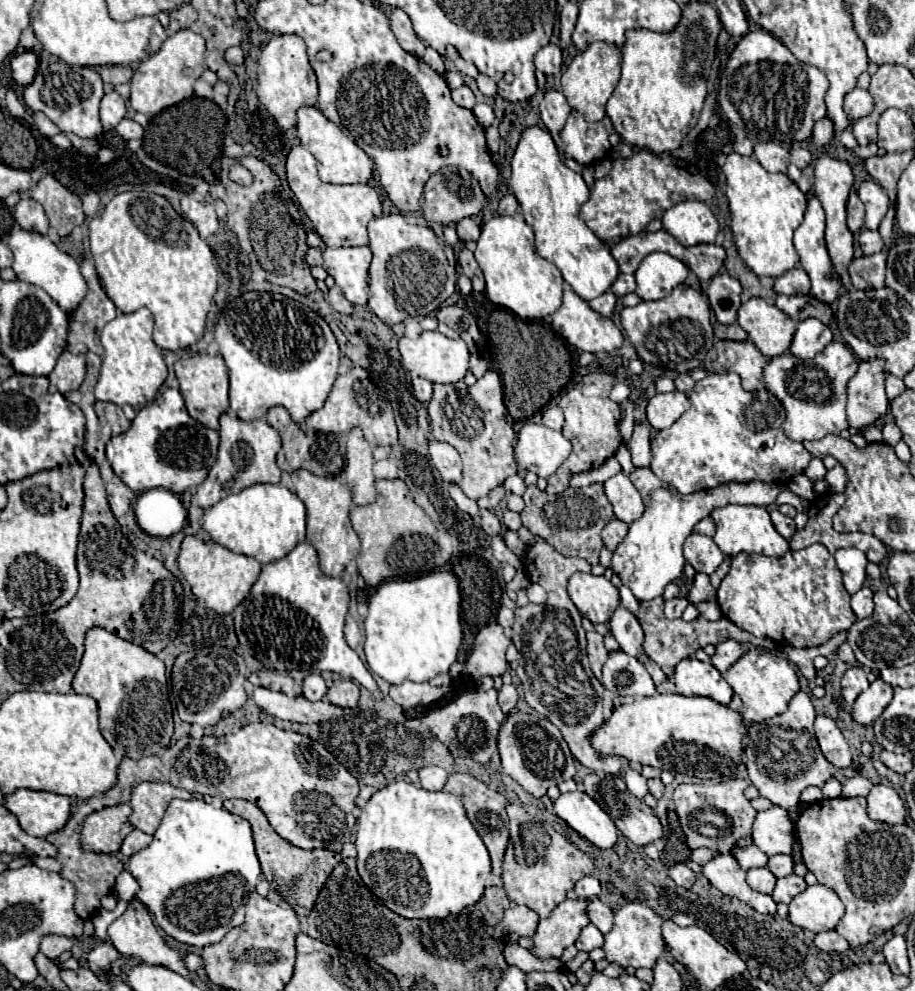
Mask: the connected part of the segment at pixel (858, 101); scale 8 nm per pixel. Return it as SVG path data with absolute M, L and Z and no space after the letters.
M852 89L844 97L844 111L850 117L850 121L856 121L860 117L870 115L870 109L874 109L874 99L864 89Z

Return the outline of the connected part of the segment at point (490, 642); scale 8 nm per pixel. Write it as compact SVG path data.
M498 623L486 625L474 639L474 649L466 661L466 671L479 681L481 677L496 677L508 669L506 663L508 639Z

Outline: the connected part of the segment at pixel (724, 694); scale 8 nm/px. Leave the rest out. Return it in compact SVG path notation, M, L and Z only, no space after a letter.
M696 657L682 659L674 673L676 693L692 697L710 697L720 705L728 705L732 699L732 689L712 663L702 663Z

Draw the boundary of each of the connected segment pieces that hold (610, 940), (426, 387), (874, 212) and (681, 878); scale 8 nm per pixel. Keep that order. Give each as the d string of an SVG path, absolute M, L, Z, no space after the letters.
M626 903L622 909L616 911L614 915L614 927L604 935L604 953L606 953L606 961L608 963L616 963L620 967L648 967L652 969L654 963L658 961L658 957L662 955L664 949L664 941L662 941L662 917L656 915L652 909L648 909L646 905L640 903Z
M416 377L412 381L412 387L414 387L414 393L416 393L416 399L418 401L424 401L424 403L430 401L430 397L432 397L432 383L428 379Z
M862 181L858 185L858 197L860 197L860 201L864 203L864 209L866 209L864 227L866 229L878 229L880 221L884 219L884 215L888 211L886 191L876 181Z
M676 863L672 867L668 867L668 877L676 883L676 885L682 885L682 887L690 887L696 879L696 873L692 869L686 867L686 863Z

